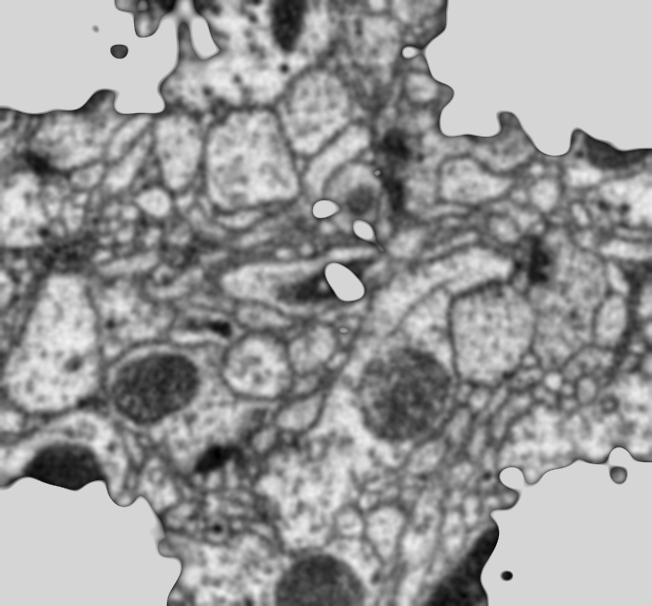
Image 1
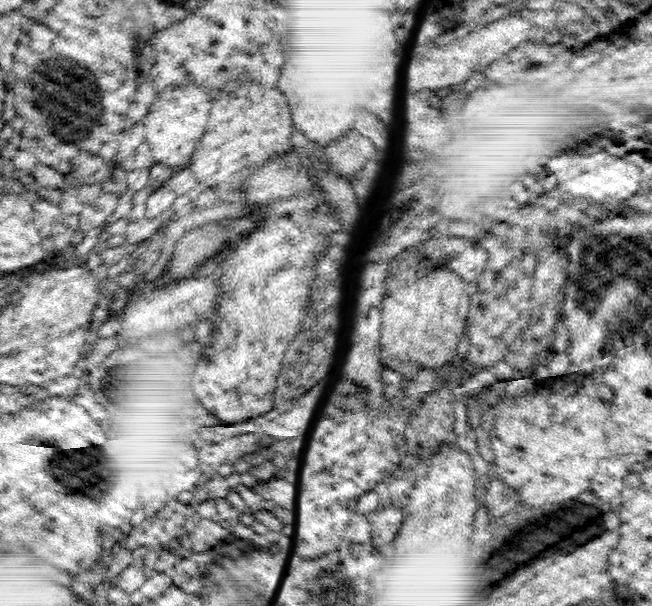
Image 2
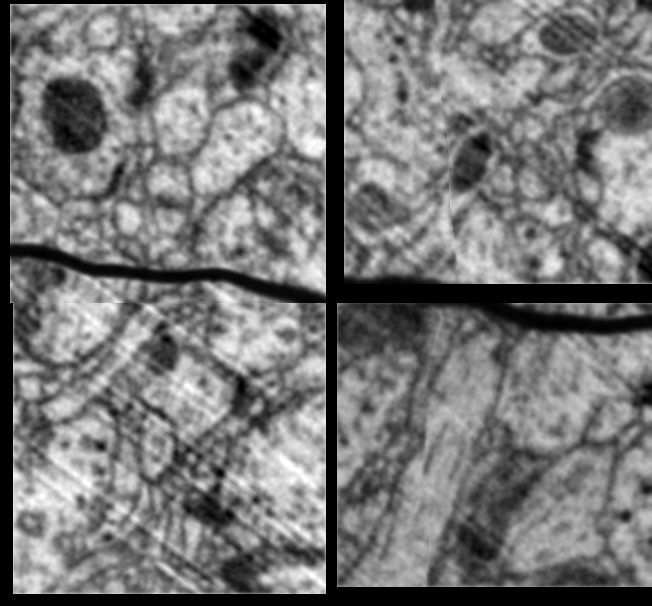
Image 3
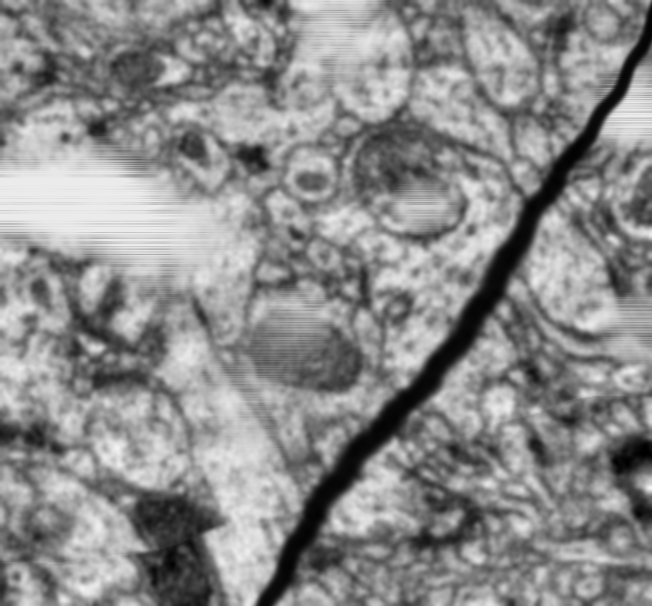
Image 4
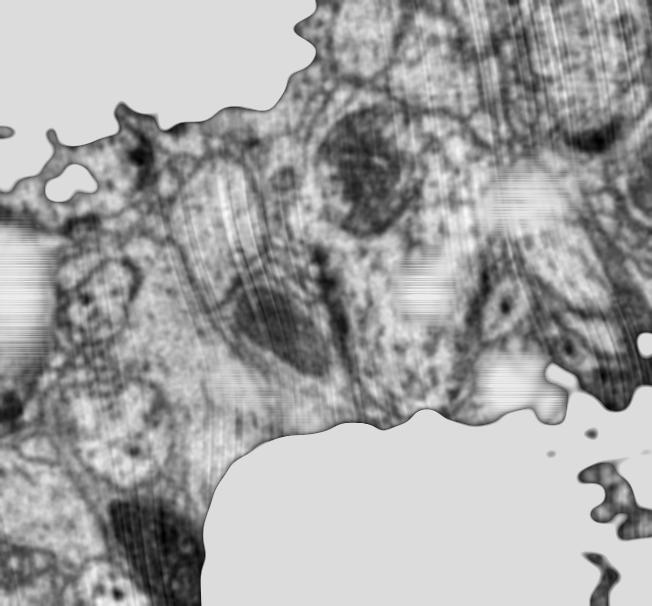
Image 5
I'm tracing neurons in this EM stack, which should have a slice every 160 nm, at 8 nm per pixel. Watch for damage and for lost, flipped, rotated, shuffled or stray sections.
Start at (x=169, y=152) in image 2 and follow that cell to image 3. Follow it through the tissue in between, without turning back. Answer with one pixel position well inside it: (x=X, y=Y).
(x=181, y=114)

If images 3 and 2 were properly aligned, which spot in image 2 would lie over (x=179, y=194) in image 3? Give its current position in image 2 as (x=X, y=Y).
(x=171, y=167)

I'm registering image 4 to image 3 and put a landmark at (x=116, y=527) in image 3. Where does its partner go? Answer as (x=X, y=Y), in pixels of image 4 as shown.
(x=529, y=519)

